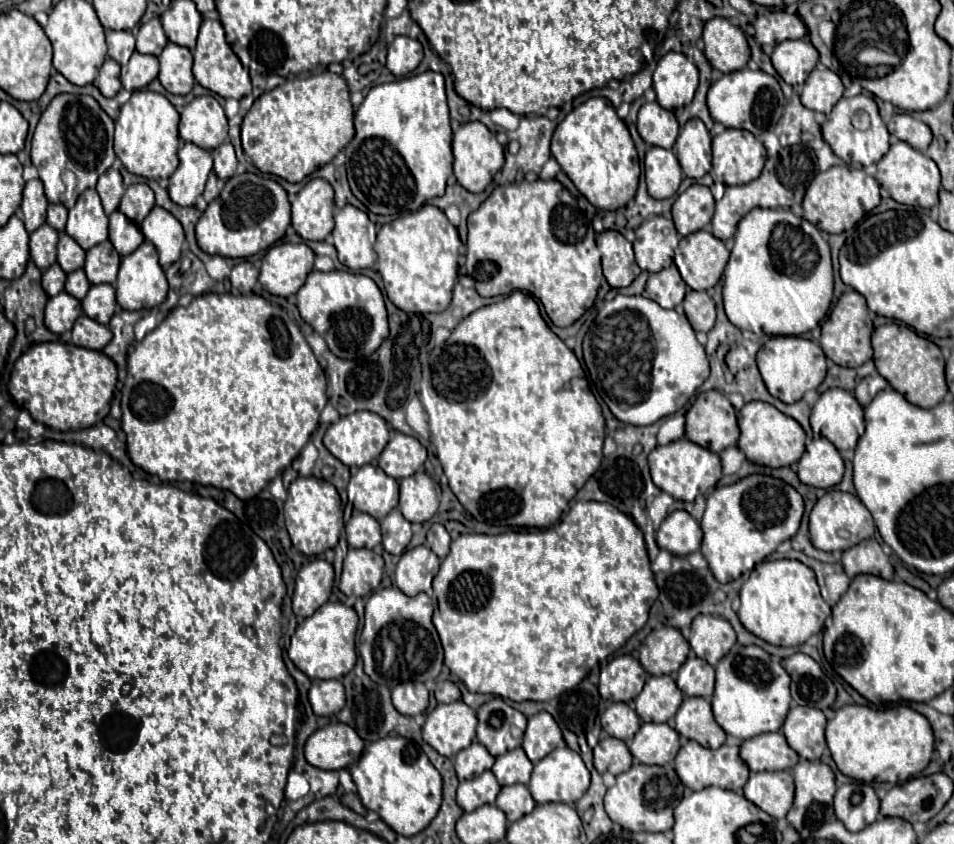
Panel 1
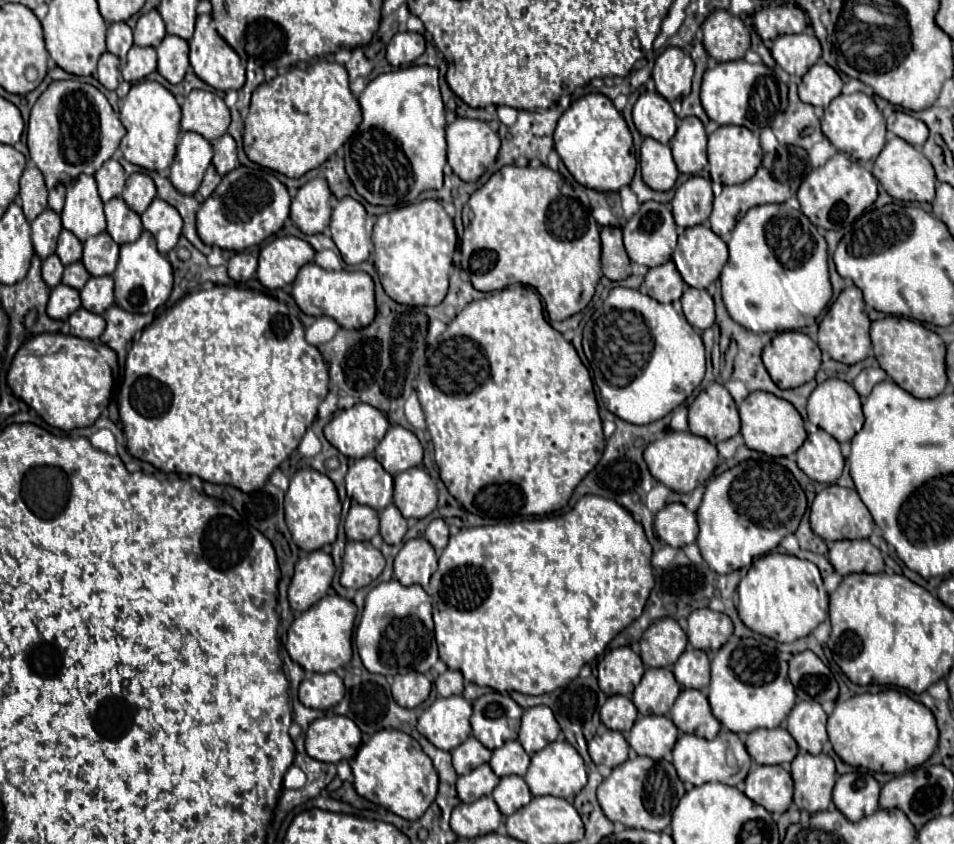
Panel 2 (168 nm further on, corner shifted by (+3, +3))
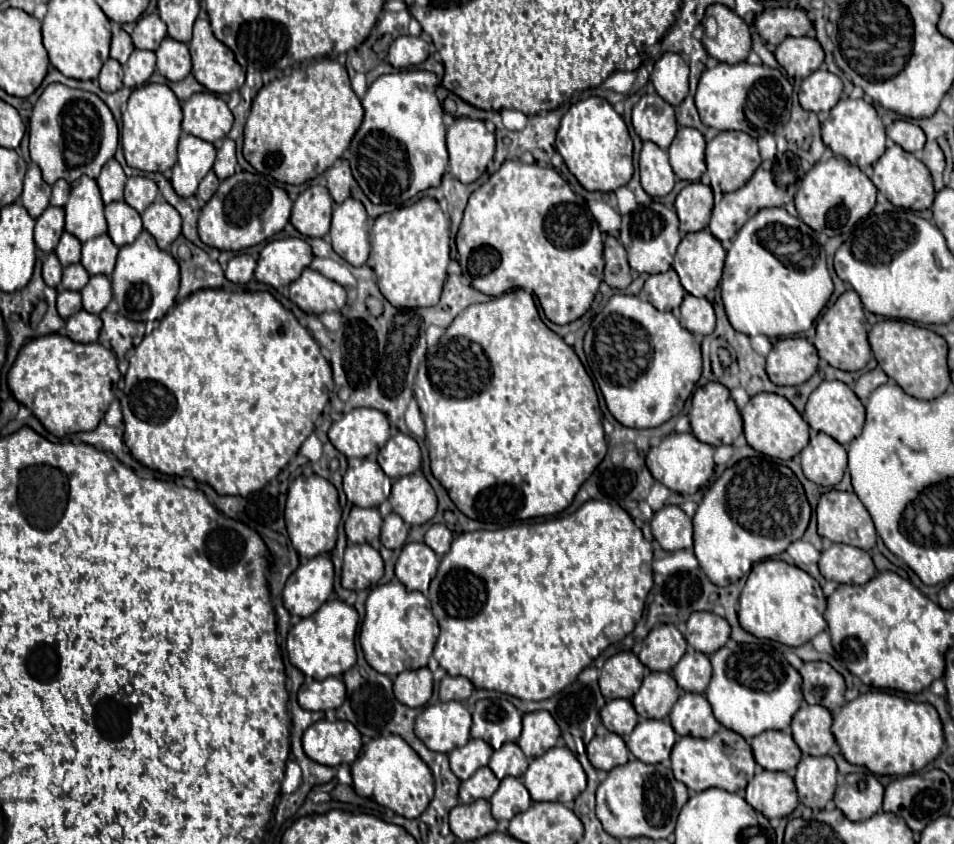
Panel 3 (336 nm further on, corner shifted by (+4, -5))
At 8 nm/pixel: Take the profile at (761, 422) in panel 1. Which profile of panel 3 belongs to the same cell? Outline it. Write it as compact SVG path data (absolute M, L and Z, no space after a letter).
M758 393L744 405L740 413L744 419L746 441L758 453L774 459L792 459L808 445L808 423L786 397L780 397L776 393Z

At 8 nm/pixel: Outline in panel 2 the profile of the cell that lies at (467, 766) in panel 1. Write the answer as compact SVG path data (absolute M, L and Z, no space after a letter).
M473 735L467 741L463 741L459 747L455 747L451 755L453 755L453 767L457 775L465 775L491 759L491 751L483 747Z

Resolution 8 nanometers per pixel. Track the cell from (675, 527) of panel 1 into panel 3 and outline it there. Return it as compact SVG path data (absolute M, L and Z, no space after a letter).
M666 505L652 517L652 535L666 551L692 549L692 519L676 505Z

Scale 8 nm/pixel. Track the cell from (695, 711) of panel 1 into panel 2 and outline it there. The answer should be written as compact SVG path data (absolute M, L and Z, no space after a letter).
M683 689L669 711L671 721L683 731L703 739L713 739L719 733L719 721L709 709L709 701L703 691Z

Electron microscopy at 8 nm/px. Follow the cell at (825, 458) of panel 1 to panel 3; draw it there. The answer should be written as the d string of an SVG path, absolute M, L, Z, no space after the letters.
M816 433L810 437L808 447L800 453L800 463L804 475L810 481L816 485L834 487L844 475L846 451L826 433Z

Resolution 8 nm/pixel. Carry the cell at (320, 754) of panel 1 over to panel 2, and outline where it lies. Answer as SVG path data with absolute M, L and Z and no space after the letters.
M329 715L315 719L305 733L305 749L309 757L325 763L339 763L351 759L361 745L359 727L345 715Z

